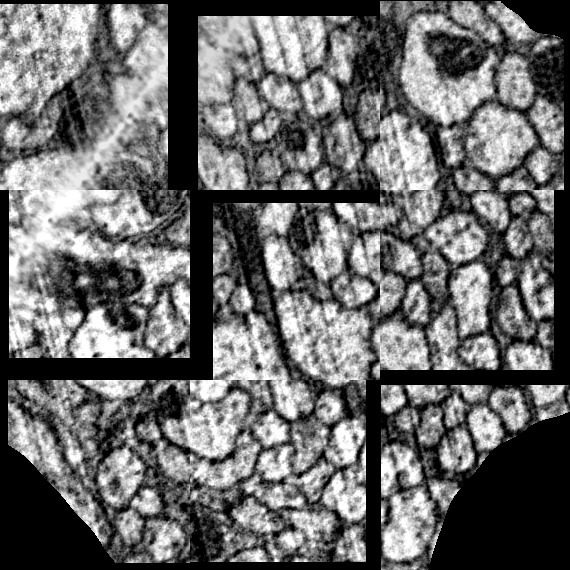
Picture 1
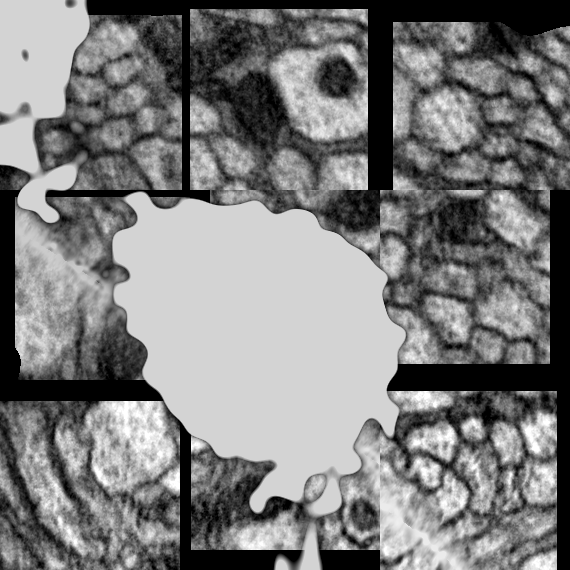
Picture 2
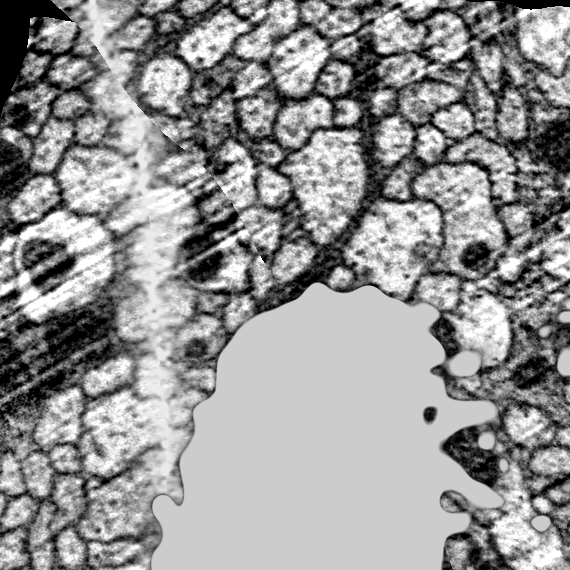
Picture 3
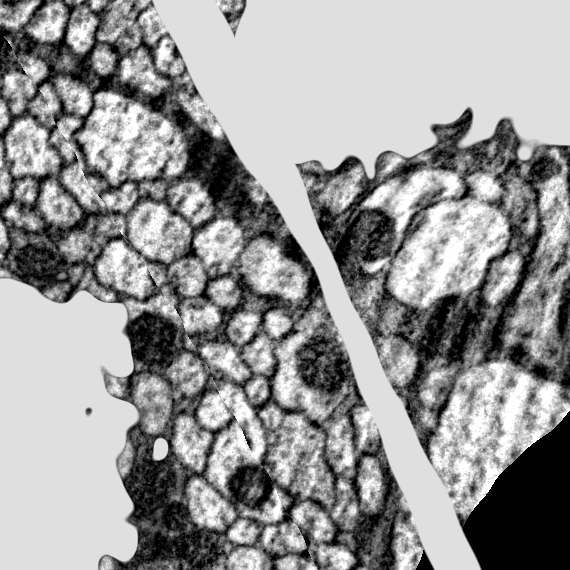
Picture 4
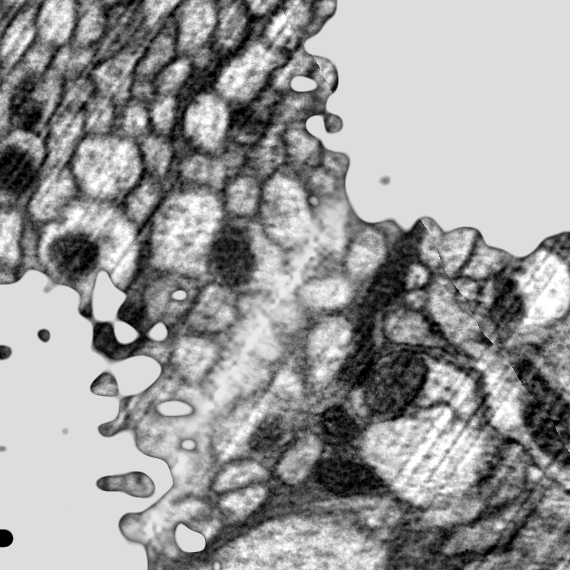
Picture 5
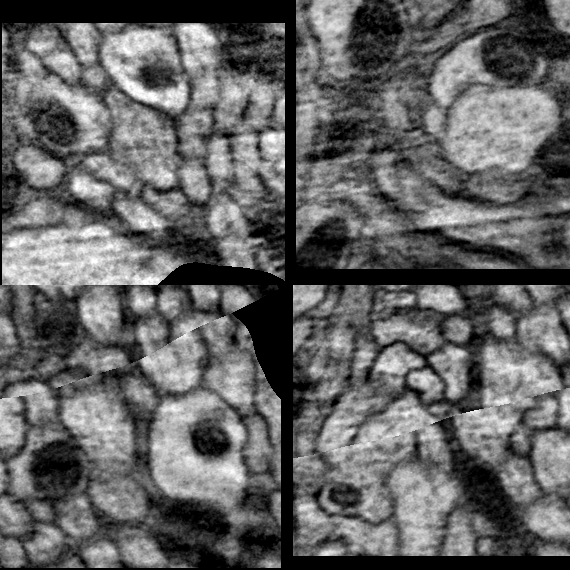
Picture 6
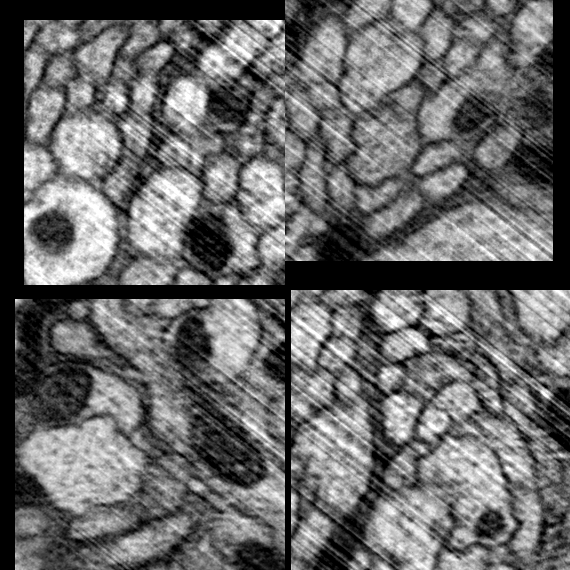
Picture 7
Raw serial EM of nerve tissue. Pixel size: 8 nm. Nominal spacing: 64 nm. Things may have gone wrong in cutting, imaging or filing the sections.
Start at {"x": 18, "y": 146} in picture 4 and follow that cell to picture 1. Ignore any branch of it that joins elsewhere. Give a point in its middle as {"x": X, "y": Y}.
{"x": 400, "y": 350}

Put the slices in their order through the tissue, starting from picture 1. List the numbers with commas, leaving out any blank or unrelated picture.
1, 3, 5, 7, 2, 6, 4

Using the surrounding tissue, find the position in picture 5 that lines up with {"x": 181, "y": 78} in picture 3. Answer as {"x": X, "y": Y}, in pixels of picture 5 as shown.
{"x": 221, "y": 120}

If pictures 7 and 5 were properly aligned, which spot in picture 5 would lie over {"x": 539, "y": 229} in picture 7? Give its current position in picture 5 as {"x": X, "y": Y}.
{"x": 341, "y": 544}

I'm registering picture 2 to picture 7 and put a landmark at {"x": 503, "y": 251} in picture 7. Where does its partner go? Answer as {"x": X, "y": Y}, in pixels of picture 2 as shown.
{"x": 37, "y": 312}

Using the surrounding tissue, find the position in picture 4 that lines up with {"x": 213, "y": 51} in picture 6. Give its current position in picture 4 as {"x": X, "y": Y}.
{"x": 211, "y": 529}

